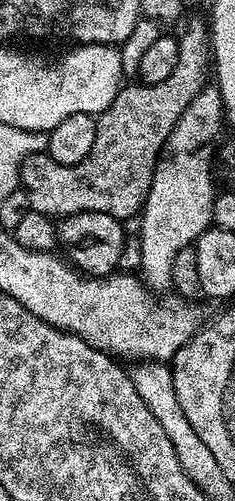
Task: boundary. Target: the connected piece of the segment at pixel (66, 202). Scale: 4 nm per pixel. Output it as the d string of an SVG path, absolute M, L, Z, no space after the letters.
M206 19L189 21L178 42L177 66L165 82L128 83L120 87L110 106L98 113L95 122L97 138L93 138L93 150L89 150L84 160L65 166L61 162L53 162L46 151L41 151L21 162L19 183L28 194L30 211L52 218L72 216L77 212L104 212L126 218L134 217L142 209L163 143L181 118L185 106L197 98L202 88L208 87L209 73L213 68Z

